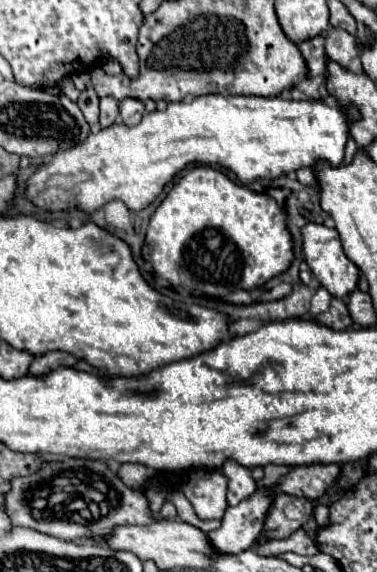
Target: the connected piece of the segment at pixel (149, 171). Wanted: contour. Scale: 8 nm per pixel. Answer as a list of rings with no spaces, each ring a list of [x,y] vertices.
[[[207,94],[207,96],[197,96],[197,98],[191,98],[191,100],[183,100],[183,102],[171,102],[167,106],[167,110],[159,112],[151,112],[151,114],[145,114],[143,120],[137,124],[137,126],[125,126],[125,124],[111,124],[109,128],[103,128],[99,130],[97,134],[89,134],[89,138],[79,144],[79,146],[73,146],[65,152],[57,152],[55,158],[49,162],[49,164],[41,164],[39,170],[31,176],[29,180],[29,188],[27,188],[27,196],[41,208],[47,208],[47,210],[67,210],[67,208],[81,208],[85,212],[93,212],[101,206],[105,206],[109,200],[113,198],[119,198],[125,202],[125,206],[129,210],[143,210],[147,208],[163,190],[163,186],[167,182],[173,180],[173,176],[187,168],[189,164],[219,164],[223,168],[229,168],[241,182],[253,182],[257,178],[277,178],[281,174],[287,174],[287,172],[295,172],[297,168],[303,168],[303,166],[313,166],[317,160],[327,160],[331,162],[331,166],[339,166],[343,162],[343,150],[345,150],[345,142],[347,142],[347,132],[349,132],[349,122],[357,118],[357,112],[353,108],[347,108],[347,116],[345,116],[345,110],[343,108],[333,108],[333,106],[327,106],[323,100],[317,100],[317,102],[307,102],[307,100],[287,100],[287,98],[281,98],[281,96],[275,96],[275,98],[263,98],[263,96],[221,96],[221,94]]]

